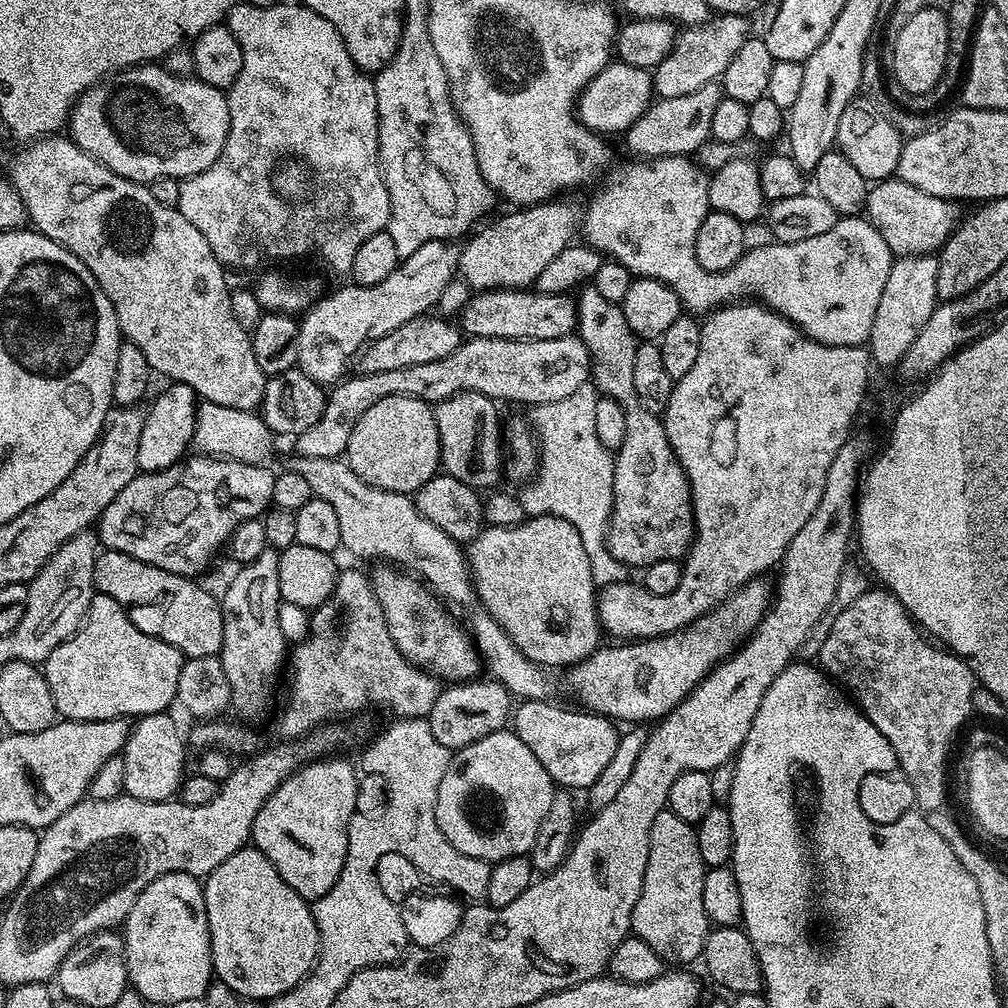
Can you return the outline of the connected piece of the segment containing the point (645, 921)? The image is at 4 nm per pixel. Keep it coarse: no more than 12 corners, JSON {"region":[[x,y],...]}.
{"region":[[654,818],[631,931],[661,961],[704,954],[693,825]]}

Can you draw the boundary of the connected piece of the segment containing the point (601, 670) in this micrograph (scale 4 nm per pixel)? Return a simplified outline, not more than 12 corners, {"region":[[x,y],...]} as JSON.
{"region":[[759,579],[679,632],[571,669],[591,711],[659,721],[751,637]]}

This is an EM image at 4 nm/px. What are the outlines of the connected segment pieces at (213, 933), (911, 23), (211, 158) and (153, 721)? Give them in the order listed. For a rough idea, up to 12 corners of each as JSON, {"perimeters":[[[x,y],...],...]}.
{"perimeters":[[[259,848],[208,873],[219,983],[267,1002],[318,959],[309,901]],[[918,10],[891,41],[901,93],[932,92],[948,67],[948,17]],[[145,62],[82,93],[66,128],[147,186],[214,166],[221,89]],[[168,714],[139,717],[122,755],[124,790],[171,801],[186,776]]]}

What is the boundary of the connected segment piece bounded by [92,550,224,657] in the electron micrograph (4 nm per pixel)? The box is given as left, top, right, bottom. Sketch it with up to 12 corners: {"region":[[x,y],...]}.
{"region":[[101,551],[92,583],[138,630],[215,656],[221,605],[195,579]]}

